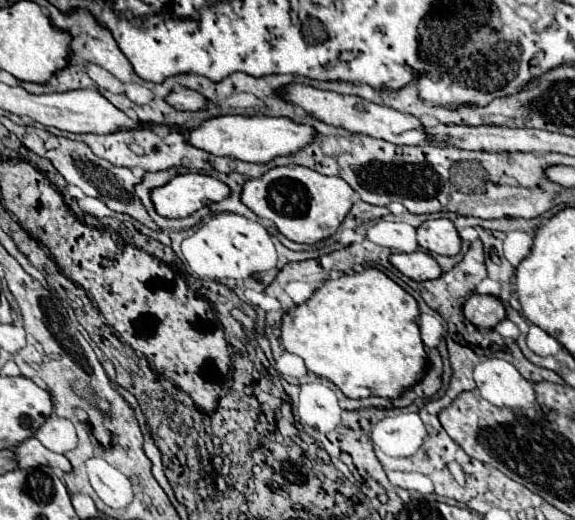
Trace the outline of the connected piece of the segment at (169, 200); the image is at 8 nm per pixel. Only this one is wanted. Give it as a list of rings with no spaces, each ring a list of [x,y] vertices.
[[[181,174],[163,188],[151,192],[159,214],[167,218],[187,218],[211,202],[229,198],[231,188],[221,180],[205,174]]]

